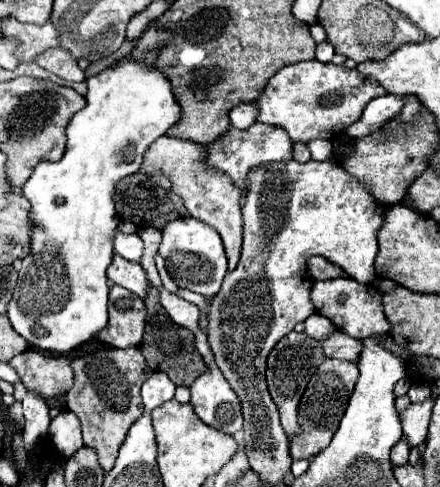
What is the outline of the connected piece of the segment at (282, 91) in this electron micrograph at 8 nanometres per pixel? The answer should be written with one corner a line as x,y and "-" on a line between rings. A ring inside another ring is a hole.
319,60
299,62
283,66
265,86
261,96
255,100
259,110
257,122
279,126
287,130
293,142
309,142
315,138
335,140
345,132
349,124
361,118
365,104
377,96
383,96
385,88
377,88
377,84
369,84
369,80
361,80
357,70
349,70
345,66
323,64

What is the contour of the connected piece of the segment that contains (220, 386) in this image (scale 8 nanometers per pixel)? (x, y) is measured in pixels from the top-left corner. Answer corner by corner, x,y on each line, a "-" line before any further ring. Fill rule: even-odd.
195,336
195,346
199,350
199,354
203,356
203,360
209,364
209,372
201,374
195,384
191,386
191,404
193,404
193,410
195,414
209,426
233,436
235,432
241,430
243,426
243,414
241,414
241,404
239,404
239,398
237,394
233,392
233,388
229,386
229,382
223,378
221,370
217,368
215,360
213,360
213,352
209,348
209,342
207,342
207,336

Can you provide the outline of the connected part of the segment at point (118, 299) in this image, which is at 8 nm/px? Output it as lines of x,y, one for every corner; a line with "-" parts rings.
113,286
109,294
109,322
99,332
99,340
115,348
139,346
145,332
145,304
139,296
121,286

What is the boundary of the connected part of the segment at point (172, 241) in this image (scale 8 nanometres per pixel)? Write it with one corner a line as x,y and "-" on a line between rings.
177,218
173,222
167,222
161,232
163,240
159,246
159,254
163,256
165,268
169,276
173,276
175,284
203,294
205,298
215,296
221,288
223,276
227,274
227,256
217,230
195,218

